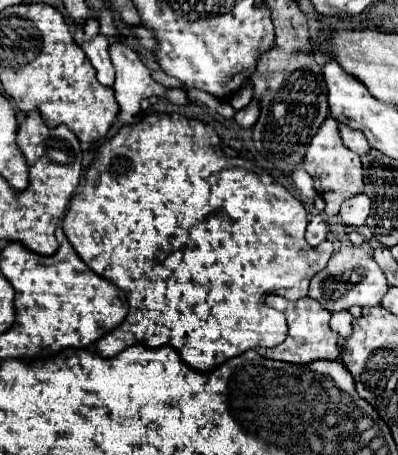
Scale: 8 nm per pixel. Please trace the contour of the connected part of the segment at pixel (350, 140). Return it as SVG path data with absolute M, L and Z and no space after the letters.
M339 124L339 134L341 134L341 140L343 140L343 144L349 148L349 150L353 150L355 154L367 154L369 152L369 142L367 142L367 138L363 136L363 132L359 132L359 130L353 130L353 128L347 128L345 124Z

